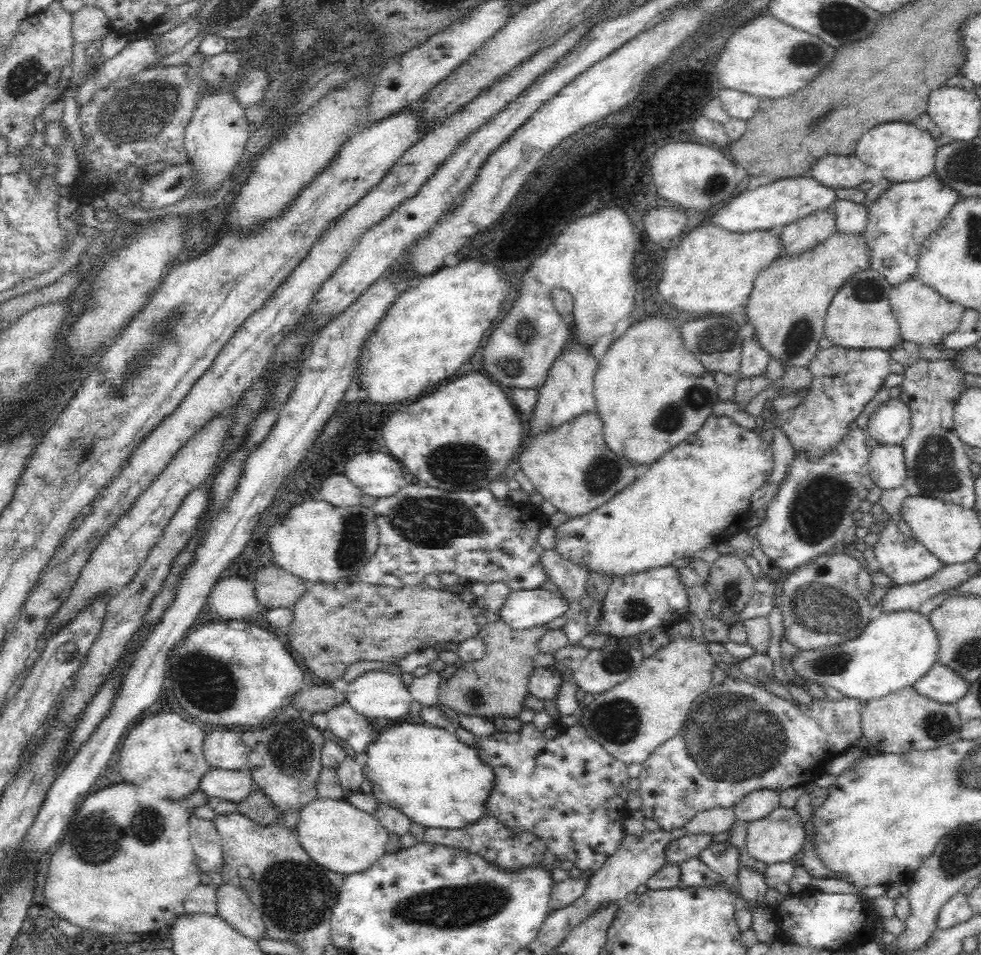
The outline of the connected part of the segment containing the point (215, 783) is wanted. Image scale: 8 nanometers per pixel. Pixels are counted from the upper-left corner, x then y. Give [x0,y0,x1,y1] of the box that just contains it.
[198,768,253,802]

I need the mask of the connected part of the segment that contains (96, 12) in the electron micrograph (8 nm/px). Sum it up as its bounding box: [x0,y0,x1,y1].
[72,6,113,46]

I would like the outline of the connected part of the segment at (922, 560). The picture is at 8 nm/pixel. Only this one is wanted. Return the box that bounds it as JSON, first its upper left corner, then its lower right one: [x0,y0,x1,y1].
[873,519,944,585]

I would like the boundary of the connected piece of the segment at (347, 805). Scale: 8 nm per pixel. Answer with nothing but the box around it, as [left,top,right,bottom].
[295,797,389,875]

